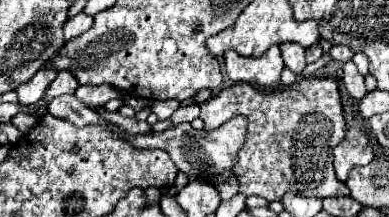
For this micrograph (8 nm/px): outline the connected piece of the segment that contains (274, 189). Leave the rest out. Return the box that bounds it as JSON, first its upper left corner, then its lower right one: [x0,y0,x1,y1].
[201,77,349,201]

